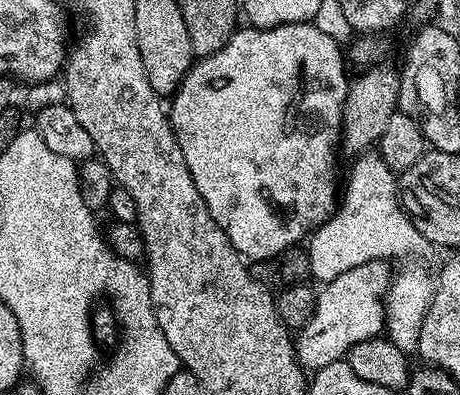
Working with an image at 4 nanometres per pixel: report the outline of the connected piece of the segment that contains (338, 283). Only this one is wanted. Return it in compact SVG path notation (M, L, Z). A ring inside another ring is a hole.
M374 259L342 271L320 288L313 317L295 337L295 353L306 370L316 371L340 362L353 345L374 339L384 330L385 298L393 282L393 271L388 266L390 264L386 260Z

